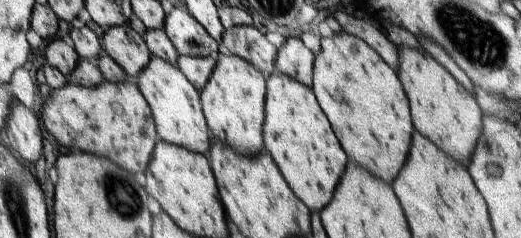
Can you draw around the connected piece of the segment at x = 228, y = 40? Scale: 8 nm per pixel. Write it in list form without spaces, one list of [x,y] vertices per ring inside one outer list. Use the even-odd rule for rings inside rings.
[[[234,25],[225,29],[220,42],[231,54],[240,56],[258,68],[265,79],[276,72],[277,48],[254,25]]]

